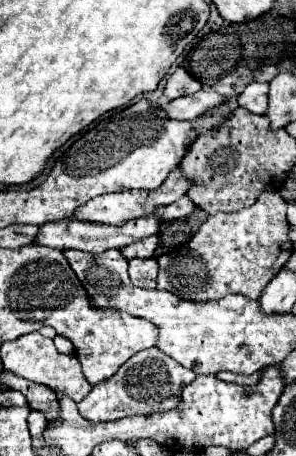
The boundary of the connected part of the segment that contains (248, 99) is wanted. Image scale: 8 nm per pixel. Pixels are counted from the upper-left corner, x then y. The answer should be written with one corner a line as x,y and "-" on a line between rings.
253,81
239,95
239,107
247,109
249,113
255,113
255,115
265,115
267,113
267,93
269,93
269,83

